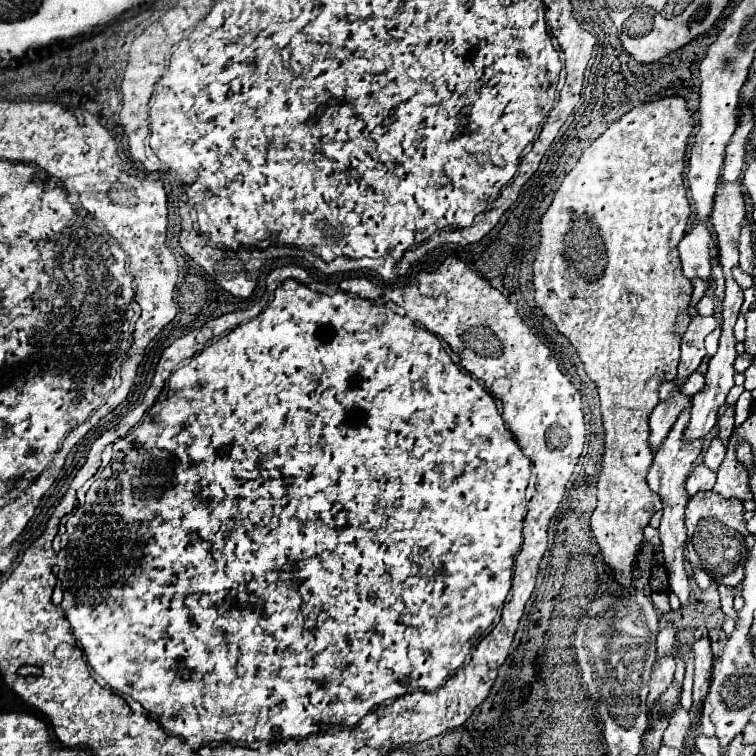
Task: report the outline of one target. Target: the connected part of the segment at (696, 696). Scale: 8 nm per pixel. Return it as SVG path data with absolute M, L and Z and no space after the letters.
M701 638L693 644L695 652L695 684L693 684L693 710L699 710L703 698L705 698L705 688L709 686L711 680L711 662L713 654L709 638Z

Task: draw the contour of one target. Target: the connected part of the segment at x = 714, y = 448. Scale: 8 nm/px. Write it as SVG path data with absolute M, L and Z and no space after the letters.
M713 438L709 450L707 450L705 456L703 456L703 464L705 464L711 472L717 472L719 466L721 466L721 462L723 462L723 458L725 458L725 444L723 444L719 438Z

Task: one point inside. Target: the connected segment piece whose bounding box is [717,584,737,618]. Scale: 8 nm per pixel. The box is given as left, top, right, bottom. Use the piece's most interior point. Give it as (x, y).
(726, 594)

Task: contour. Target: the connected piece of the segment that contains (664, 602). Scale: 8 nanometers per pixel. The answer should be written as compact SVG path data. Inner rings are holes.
M653 592L651 594L651 599L655 607L661 611L661 613L667 613L671 610L669 599L666 593L664 592Z

